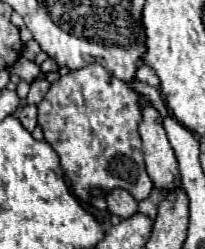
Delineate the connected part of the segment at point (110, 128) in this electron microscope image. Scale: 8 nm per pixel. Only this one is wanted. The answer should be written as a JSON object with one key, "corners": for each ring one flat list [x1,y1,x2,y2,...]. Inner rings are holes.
{"corners":[[89,63,81,69,69,71,55,83,39,103,39,125,43,129,45,141,57,151,61,159,61,169,67,175,73,193,85,203,93,187,99,187,103,193,121,187,127,189,137,201,147,199,153,183,145,171,143,151,141,151,141,137,137,133,137,125,141,121,139,111,139,97,129,89,125,83,111,77,101,65]]}

